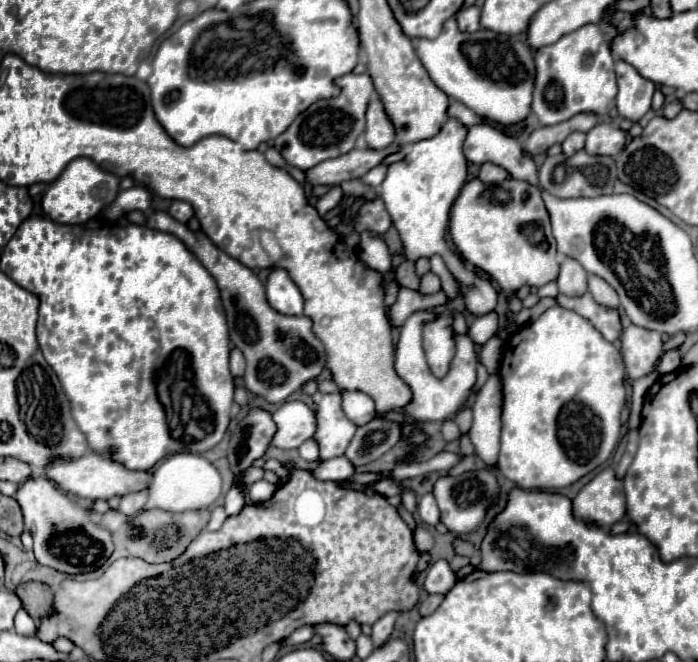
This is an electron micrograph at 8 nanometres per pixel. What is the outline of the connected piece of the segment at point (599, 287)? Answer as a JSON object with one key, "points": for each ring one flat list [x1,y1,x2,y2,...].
{"points":[[591,274,589,276,589,292,593,294,595,302,601,306,609,306,609,308,619,308,619,298,617,292,599,276]]}

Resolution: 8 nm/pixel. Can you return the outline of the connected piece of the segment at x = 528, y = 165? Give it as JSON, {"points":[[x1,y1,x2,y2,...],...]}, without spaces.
{"points":[[493,124,471,126,463,142,463,154,473,164,493,162,503,166,513,178,525,180,531,186,539,186,535,162,523,152,521,140,505,136]]}

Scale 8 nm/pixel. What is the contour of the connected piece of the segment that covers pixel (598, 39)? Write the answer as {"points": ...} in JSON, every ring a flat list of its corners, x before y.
{"points":[[585,24,579,30,565,34,551,46,535,52,535,92,531,112,539,118,541,126,565,122,579,112,605,114,617,94,614,72,615,60,599,24]]}

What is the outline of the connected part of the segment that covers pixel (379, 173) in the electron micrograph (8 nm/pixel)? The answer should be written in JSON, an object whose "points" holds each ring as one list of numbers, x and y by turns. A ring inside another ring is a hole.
{"points":[[380,165,370,170,364,177,363,180,373,188,379,187,384,181,387,173,388,165]]}

